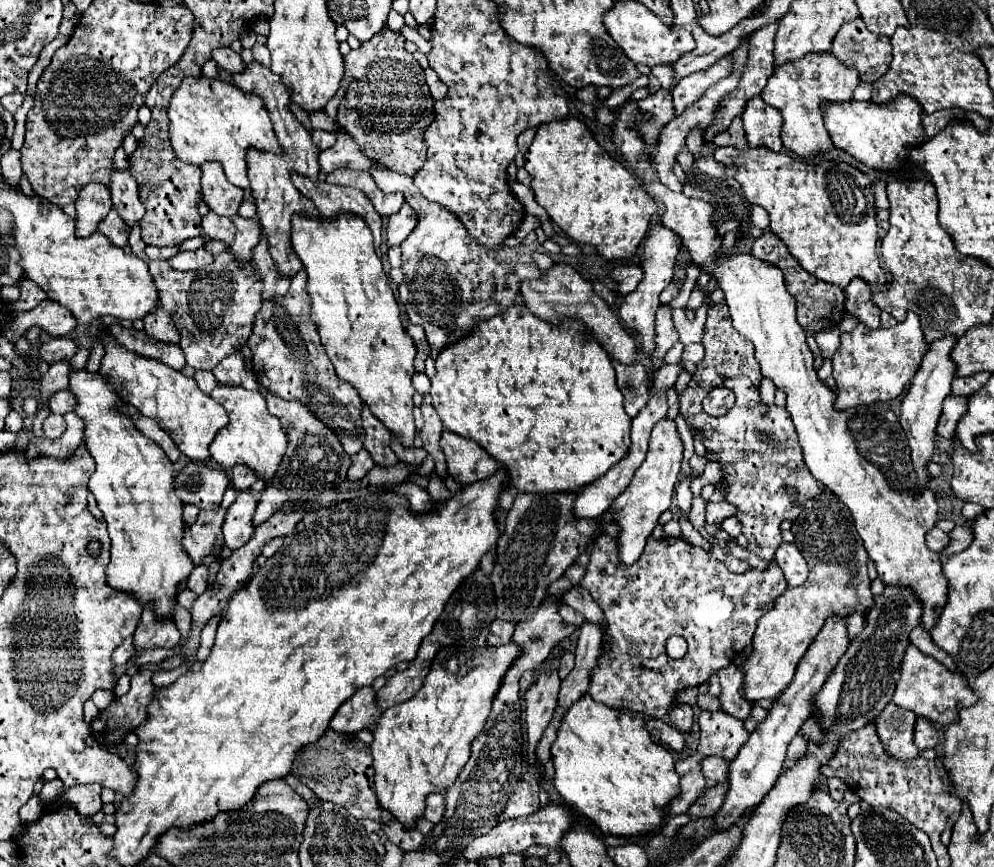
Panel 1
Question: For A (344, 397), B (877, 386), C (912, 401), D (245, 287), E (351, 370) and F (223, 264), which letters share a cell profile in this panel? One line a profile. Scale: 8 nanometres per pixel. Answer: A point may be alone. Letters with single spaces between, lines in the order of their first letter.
A
B
C
D F
E

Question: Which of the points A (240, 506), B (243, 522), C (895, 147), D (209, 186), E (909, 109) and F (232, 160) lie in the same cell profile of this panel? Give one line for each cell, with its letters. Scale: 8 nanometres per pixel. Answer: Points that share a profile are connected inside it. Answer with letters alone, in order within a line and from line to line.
A B
C E
D
F

